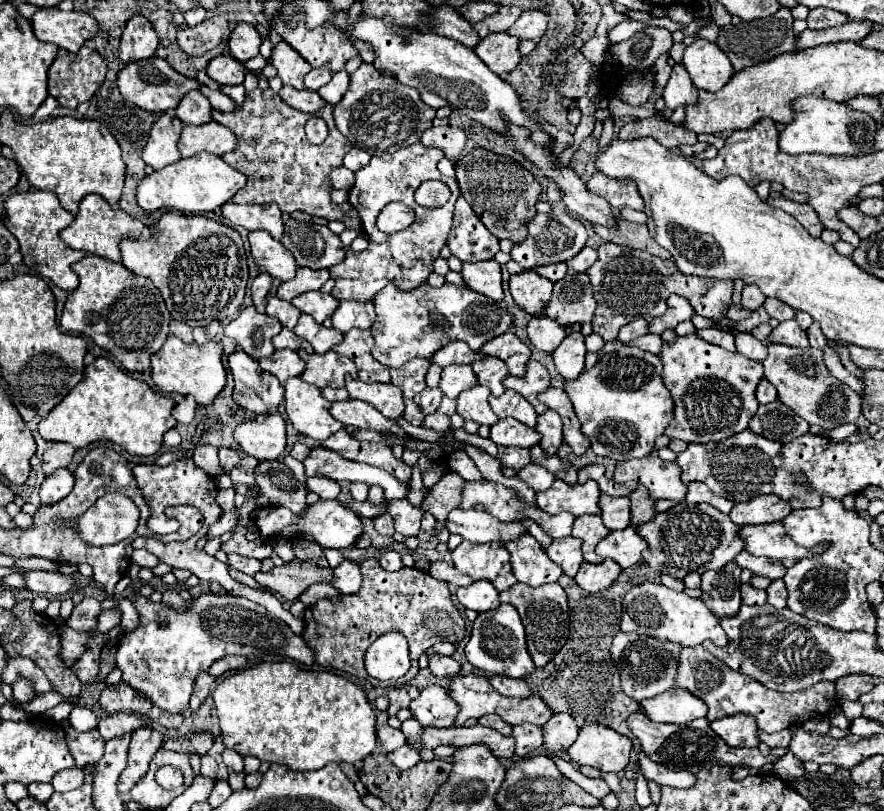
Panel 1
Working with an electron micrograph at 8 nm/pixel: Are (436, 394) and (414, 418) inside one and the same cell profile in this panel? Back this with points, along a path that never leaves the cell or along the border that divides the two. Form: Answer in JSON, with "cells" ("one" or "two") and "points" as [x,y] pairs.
{"cells":"two","points":[[413,399],[414,403],[416,403],[416,405],[420,407],[422,413],[424,413],[425,416]]}

